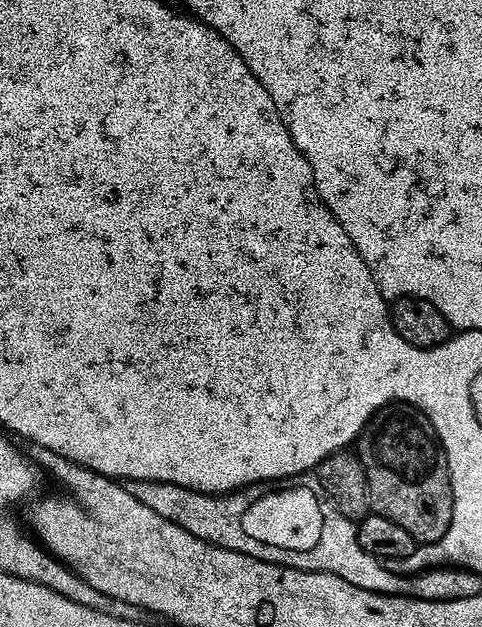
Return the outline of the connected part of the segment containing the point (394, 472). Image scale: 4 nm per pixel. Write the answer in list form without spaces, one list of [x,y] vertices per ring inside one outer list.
[[[392,403],[379,409],[367,422],[367,428],[357,438],[357,456],[367,476],[368,503],[370,512],[397,523],[419,545],[431,545],[440,541],[449,531],[453,515],[453,495],[451,494],[451,472],[447,470],[447,457],[443,446],[435,436],[435,428],[429,419],[414,405]]]

